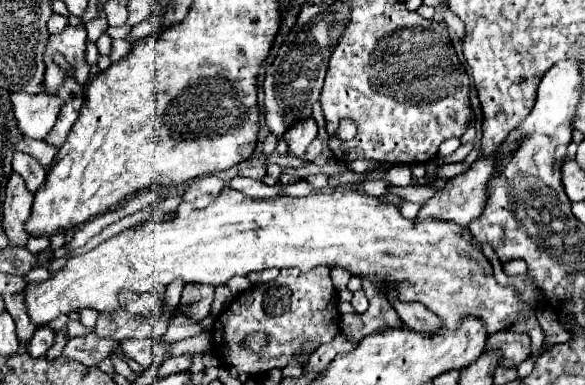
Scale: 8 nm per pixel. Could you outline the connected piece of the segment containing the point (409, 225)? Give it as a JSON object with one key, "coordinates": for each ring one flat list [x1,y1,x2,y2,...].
{"coordinates":[[226,187,224,193,220,193,220,197,216,197,216,201,206,209,194,209,190,203,180,203,176,213,178,217,168,223,146,221,136,229,126,229,100,243,92,251,68,259,66,265,58,273,52,273,48,281,28,285,24,295,32,321,42,327,58,315,68,315,72,311,80,311,82,307,94,307,96,311,110,313,116,311,116,293,146,293,152,289,152,285,168,285,176,277,182,277,186,283,208,283,216,287,224,285,234,275,248,275,268,267,296,267,306,273,320,265,330,269,342,267,350,275,368,277,368,281,372,281,384,295,394,291,400,301,422,303,426,309,436,313,444,325,448,325,448,329,456,329,460,321,470,315,484,323,488,335,494,335,520,319,518,295,512,287,497,283,490,262,476,247,468,227,442,219,404,219,398,205,380,197,348,189,340,193,314,193,306,197,254,199]]}

